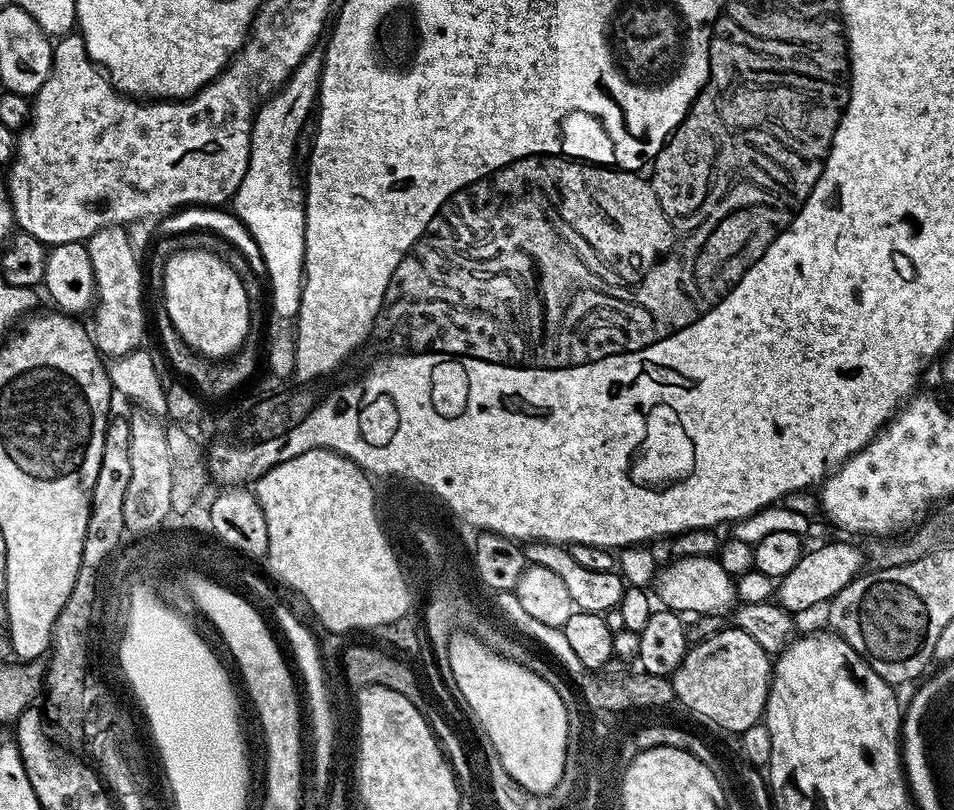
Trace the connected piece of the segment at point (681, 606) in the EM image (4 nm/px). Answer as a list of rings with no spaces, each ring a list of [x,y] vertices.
[[[681,556],[665,563],[657,571],[654,581],[655,595],[665,609],[677,614],[696,612],[697,617],[723,617],[724,612],[731,613],[736,599],[736,581],[730,573],[722,570],[719,559],[712,556]]]

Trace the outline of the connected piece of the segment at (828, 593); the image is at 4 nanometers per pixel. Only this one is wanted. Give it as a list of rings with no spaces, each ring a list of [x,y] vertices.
[[[826,542],[822,550],[810,550],[801,555],[798,566],[790,570],[790,574],[779,577],[778,587],[774,593],[775,599],[788,612],[799,614],[808,612],[811,608],[827,605],[839,592],[845,588],[855,576],[861,575],[866,564],[866,556],[852,544],[832,544]]]

